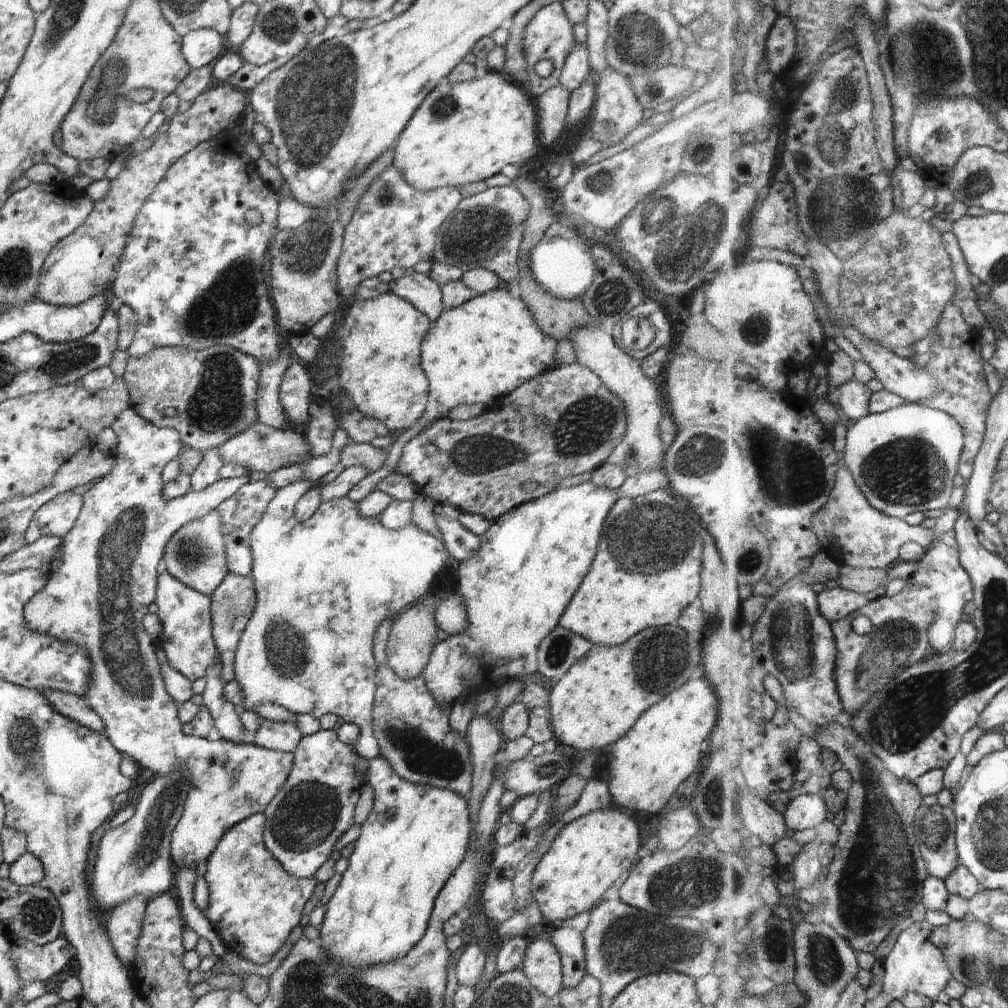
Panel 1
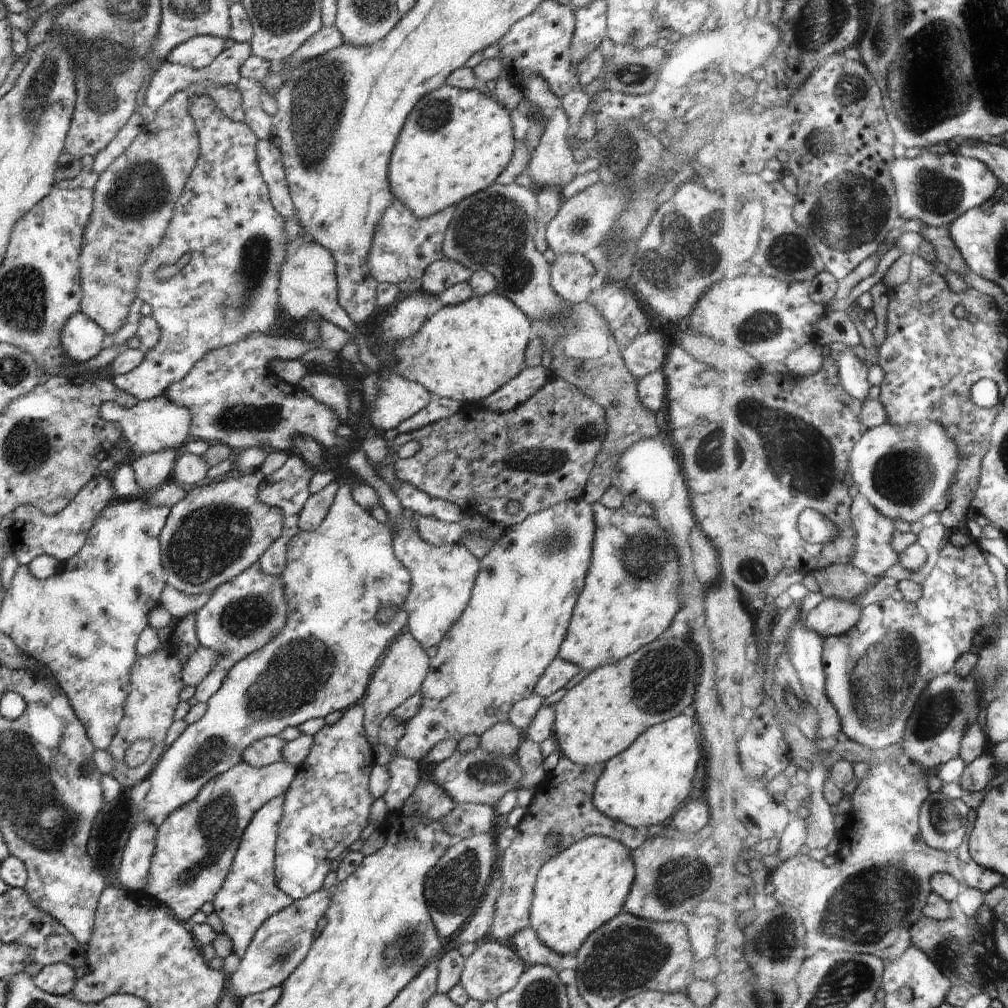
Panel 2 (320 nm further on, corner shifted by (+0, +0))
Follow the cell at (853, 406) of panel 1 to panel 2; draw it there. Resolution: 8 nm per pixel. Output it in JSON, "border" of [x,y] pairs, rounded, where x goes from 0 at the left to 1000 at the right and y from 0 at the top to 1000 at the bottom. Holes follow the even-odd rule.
{"border":[[[847,345],[839,347],[833,357],[833,371],[839,387],[847,391],[847,395],[861,395],[865,387],[863,379],[863,363],[849,351]]]}

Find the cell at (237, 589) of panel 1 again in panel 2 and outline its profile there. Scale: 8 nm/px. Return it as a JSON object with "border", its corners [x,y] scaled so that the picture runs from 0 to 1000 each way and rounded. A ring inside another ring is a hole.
{"border":[[[256,559],[228,577],[219,579],[208,595],[193,607],[197,638],[215,649],[214,661],[193,681],[194,694],[205,697],[220,681],[226,666],[247,649],[264,641],[282,623],[284,616],[285,595],[279,573],[264,569]]]}

